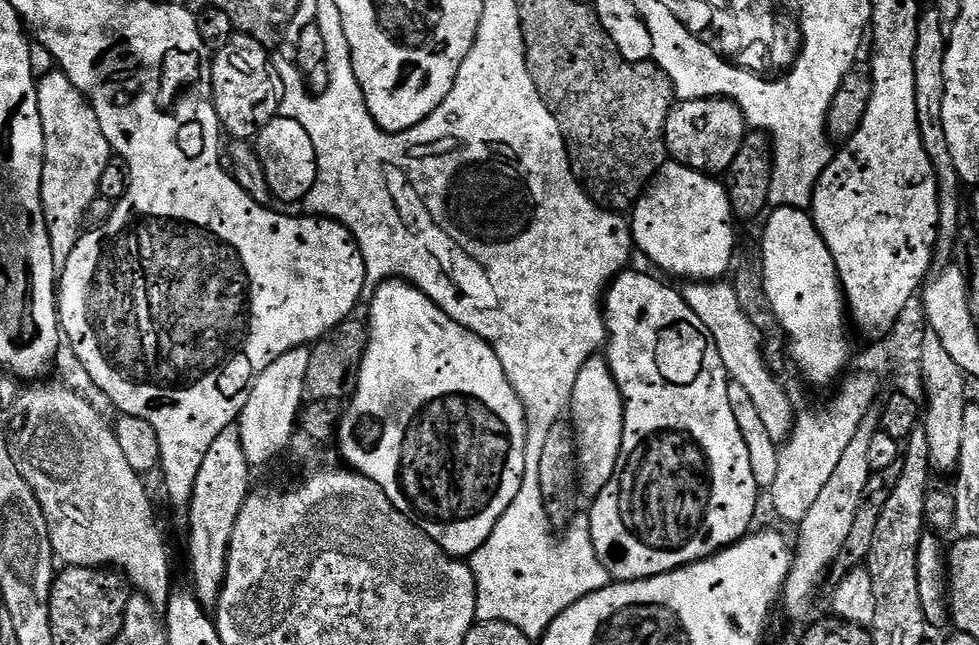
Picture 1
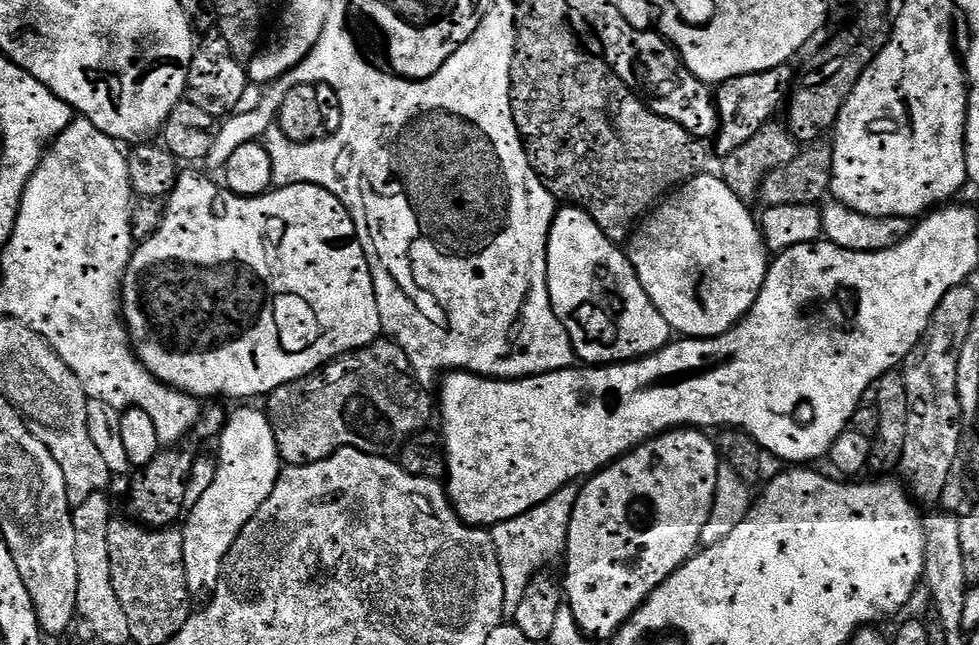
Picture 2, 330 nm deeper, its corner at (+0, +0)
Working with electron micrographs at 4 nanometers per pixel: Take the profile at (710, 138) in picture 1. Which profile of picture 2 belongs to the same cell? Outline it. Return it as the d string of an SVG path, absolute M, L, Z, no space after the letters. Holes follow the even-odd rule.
M783 64L777 68L771 68L765 72L754 74L742 74L738 78L730 78L715 89L716 113L720 116L720 131L714 137L714 148L721 152L725 158L731 157L738 146L750 142L754 134L762 130L764 124L773 119L776 111L781 111L786 97L794 87L794 76L792 80L791 67Z

